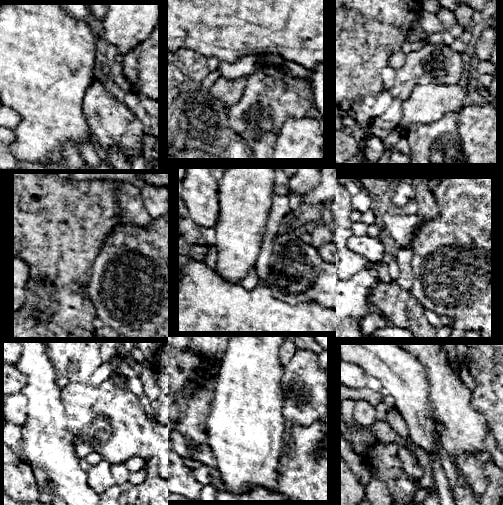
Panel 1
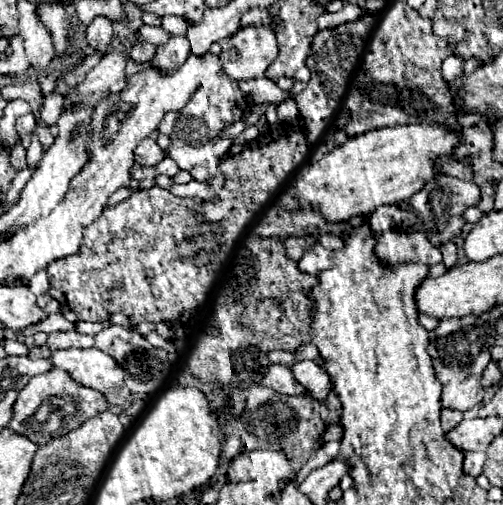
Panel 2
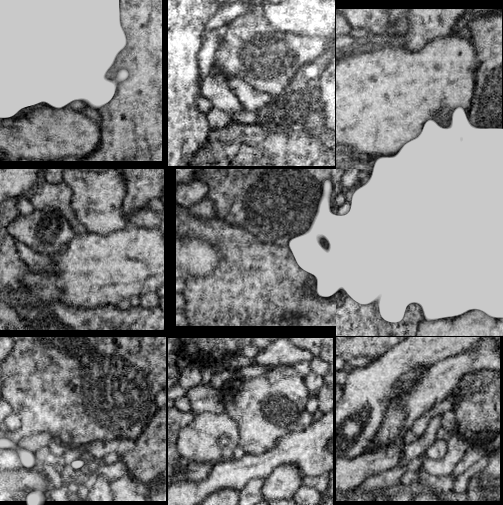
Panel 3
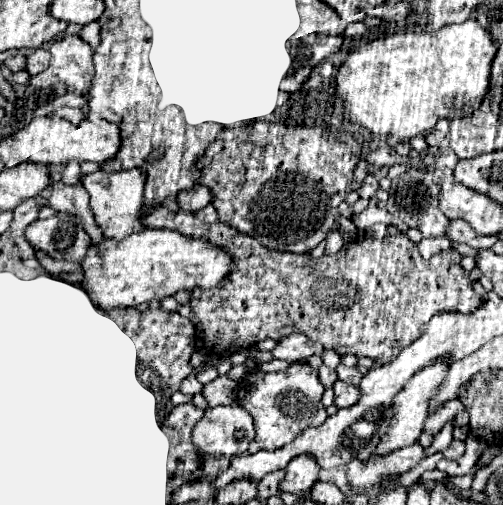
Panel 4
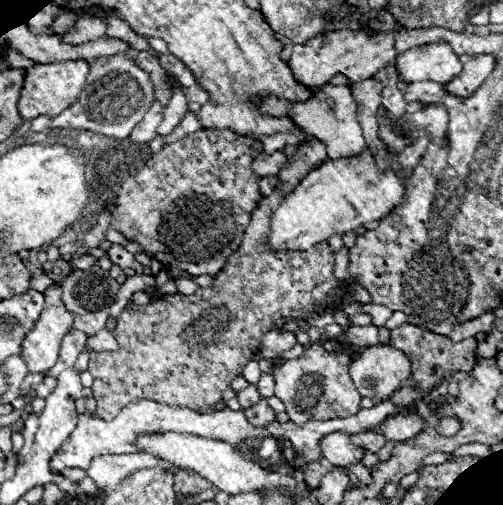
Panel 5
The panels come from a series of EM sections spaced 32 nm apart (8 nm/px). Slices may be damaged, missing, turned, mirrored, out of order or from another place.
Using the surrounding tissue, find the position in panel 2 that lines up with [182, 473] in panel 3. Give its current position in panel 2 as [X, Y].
[263, 13]

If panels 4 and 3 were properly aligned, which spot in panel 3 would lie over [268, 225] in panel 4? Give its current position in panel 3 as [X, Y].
[264, 219]

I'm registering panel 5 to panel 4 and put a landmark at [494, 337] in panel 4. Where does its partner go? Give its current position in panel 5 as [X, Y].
[107, 453]

